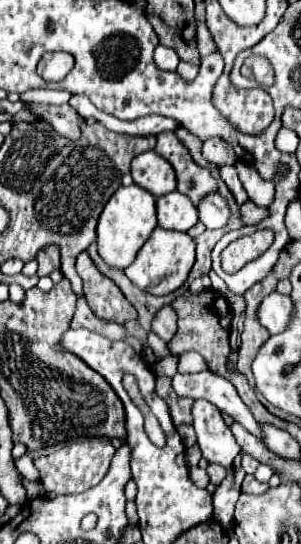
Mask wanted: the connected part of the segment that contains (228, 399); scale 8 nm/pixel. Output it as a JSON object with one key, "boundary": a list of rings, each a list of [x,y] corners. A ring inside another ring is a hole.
{"boundary":[[[213,371],[201,373],[177,373],[173,377],[173,389],[177,395],[193,397],[193,399],[207,399],[209,403],[217,405],[221,411],[231,415],[237,423],[241,423],[251,435],[255,435],[263,443],[263,431],[259,423],[253,419],[249,407],[241,401],[233,383]]]}

